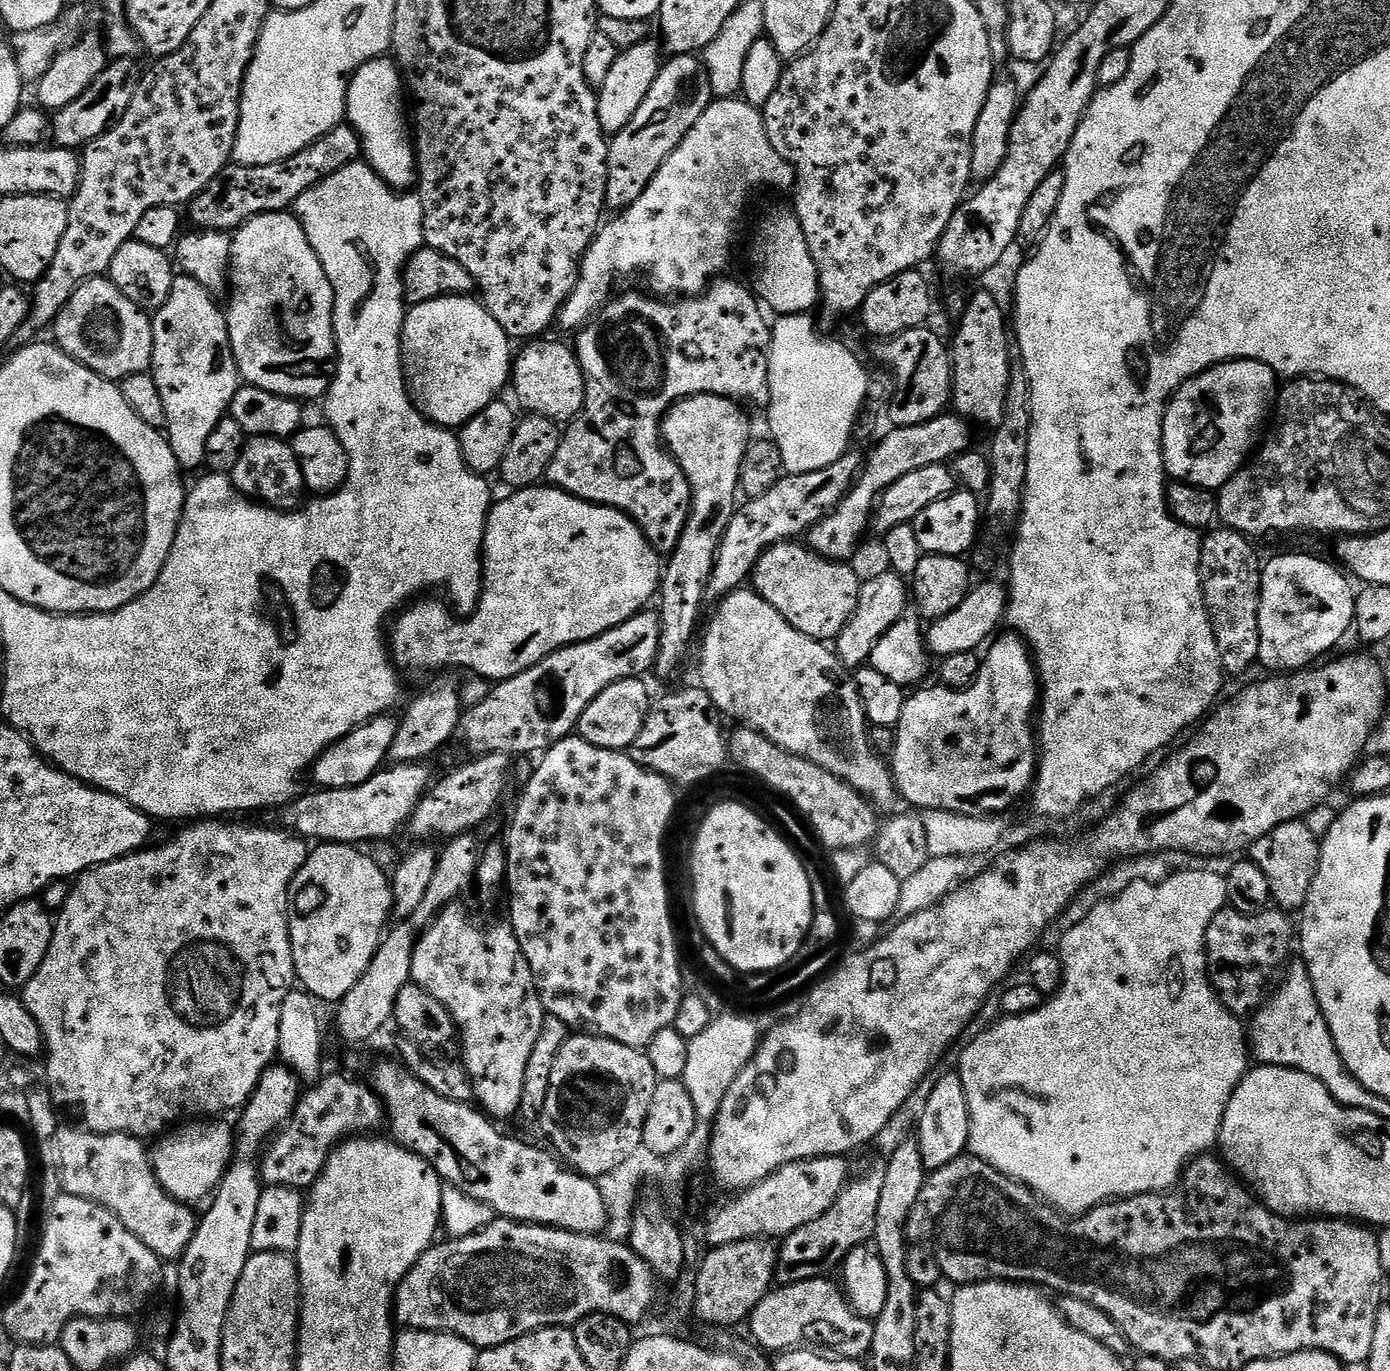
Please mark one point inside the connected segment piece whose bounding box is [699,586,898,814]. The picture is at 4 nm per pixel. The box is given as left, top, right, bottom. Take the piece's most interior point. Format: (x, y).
(793, 689)

